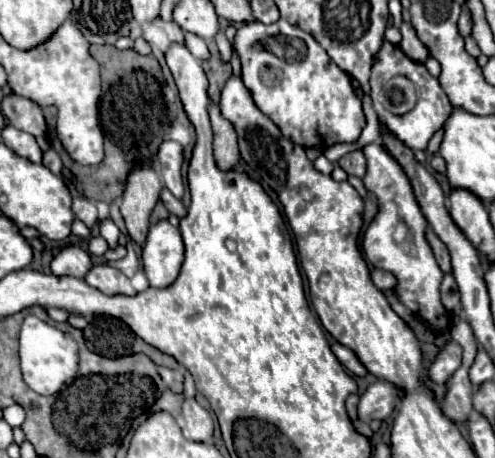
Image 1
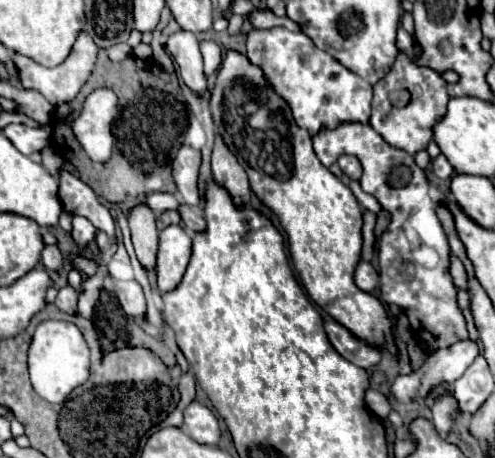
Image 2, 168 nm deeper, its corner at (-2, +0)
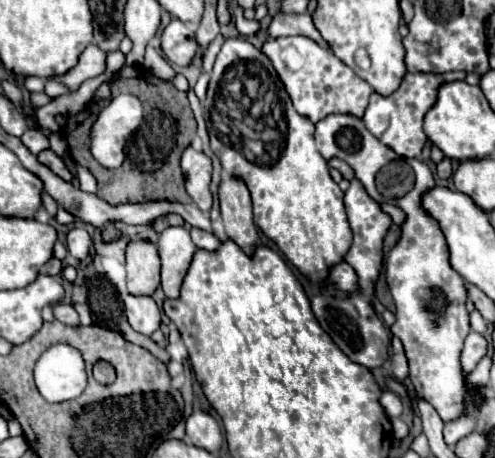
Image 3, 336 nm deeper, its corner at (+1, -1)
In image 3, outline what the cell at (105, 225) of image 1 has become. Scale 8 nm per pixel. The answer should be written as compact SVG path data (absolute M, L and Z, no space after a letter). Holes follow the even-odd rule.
M46 149L46 151L42 151L42 155L38 155L38 159L40 159L40 163L44 163L46 167L50 167L56 175L60 175L62 179L66 179L66 181L72 181L72 175L70 175L70 171L68 171L68 167L66 167L66 163L52 151L52 149Z

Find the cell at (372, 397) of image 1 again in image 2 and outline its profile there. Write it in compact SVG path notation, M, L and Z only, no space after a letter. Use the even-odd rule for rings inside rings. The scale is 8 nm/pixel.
M461 340L461 342L455 342L449 348L435 350L433 354L427 356L427 360L423 362L421 368L417 368L411 374L397 376L395 382L391 384L390 395L397 401L423 400L431 393L434 387L453 384L457 378L461 378L463 372L473 364L475 356L477 356L477 344L471 342L471 340Z

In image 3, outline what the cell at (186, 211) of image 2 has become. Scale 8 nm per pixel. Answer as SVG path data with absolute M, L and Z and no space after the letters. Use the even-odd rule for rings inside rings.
M190 229L190 235L192 235L192 241L196 243L198 249L206 249L206 251L216 251L220 247L220 241L208 233L208 231L202 231L202 229Z

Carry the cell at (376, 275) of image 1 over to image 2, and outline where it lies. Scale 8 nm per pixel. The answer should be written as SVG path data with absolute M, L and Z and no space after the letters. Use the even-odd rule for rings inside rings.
M359 262L355 270L355 284L365 292L373 292L379 286L377 270L369 262Z

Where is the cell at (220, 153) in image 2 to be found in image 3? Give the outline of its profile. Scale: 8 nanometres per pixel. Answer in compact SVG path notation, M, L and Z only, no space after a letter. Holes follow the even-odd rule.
M224 177L220 183L220 209L224 229L246 255L252 255L260 245L258 229L252 221L252 203L248 187L234 177Z

